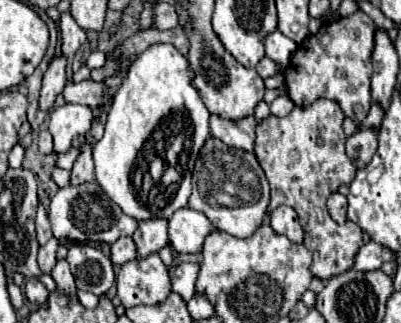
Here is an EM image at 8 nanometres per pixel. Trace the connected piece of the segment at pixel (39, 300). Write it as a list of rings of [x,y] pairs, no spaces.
[[[30,278],[28,282],[26,282],[26,286],[24,286],[24,292],[26,292],[26,298],[30,300],[30,304],[34,304],[34,306],[42,306],[42,304],[46,304],[46,300],[48,300],[48,290],[46,290],[46,286],[38,280],[38,278]]]

